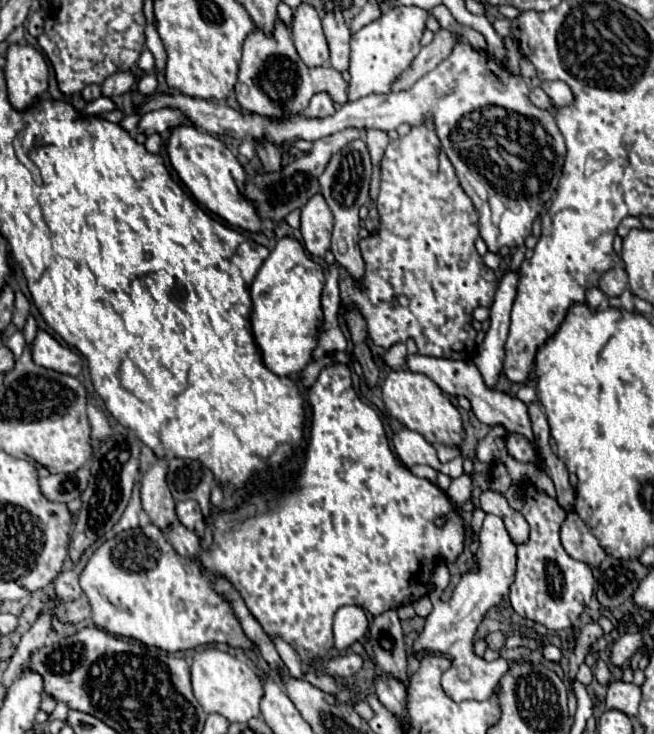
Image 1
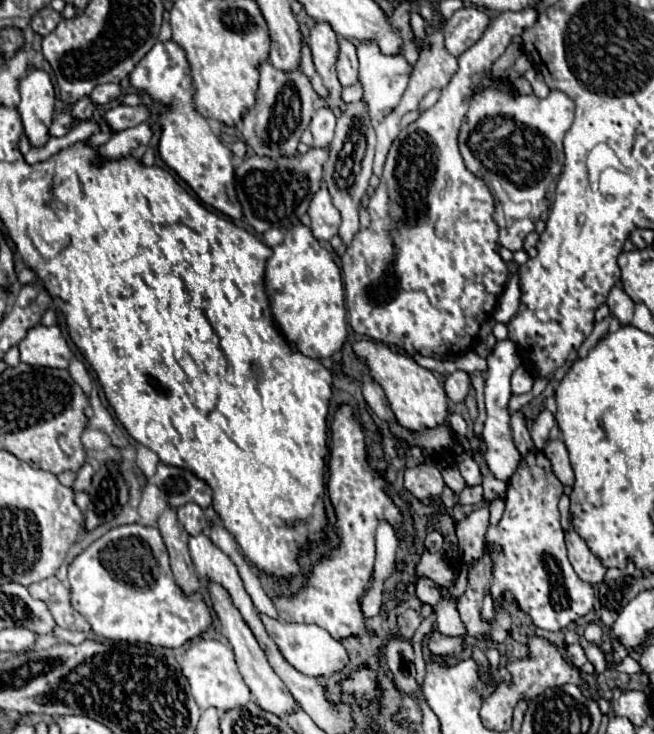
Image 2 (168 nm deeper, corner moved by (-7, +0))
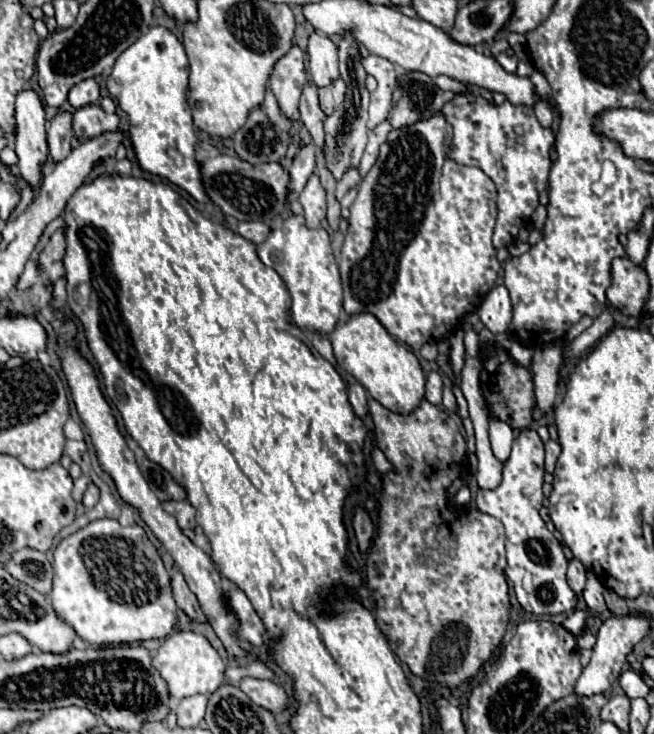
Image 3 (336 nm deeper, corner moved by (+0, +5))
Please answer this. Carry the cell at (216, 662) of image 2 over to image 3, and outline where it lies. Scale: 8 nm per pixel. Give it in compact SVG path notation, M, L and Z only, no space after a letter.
M180 630L168 636L152 656L152 666L160 672L162 680L168 684L168 694L174 704L186 696L210 694L224 684L226 662L218 656L218 652L210 646L210 642L202 634L190 630L188 632Z

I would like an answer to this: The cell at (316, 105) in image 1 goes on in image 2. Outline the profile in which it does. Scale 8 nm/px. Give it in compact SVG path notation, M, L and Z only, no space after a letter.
M321 107L315 111L311 125L309 125L313 139L315 139L315 143L313 143L315 147L327 147L333 141L335 121L337 121L337 115L329 107Z

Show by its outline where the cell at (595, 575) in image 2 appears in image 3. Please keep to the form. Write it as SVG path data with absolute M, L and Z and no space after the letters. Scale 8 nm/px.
M574 558L574 560L570 560L570 564L568 564L568 586L580 596L582 590L584 590L584 584L586 584L586 570L584 570L584 566Z

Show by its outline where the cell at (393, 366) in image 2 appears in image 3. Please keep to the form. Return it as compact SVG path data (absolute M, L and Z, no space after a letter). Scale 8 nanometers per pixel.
M370 312L348 316L344 324L336 324L334 332L328 334L328 340L332 342L338 366L352 374L368 390L368 394L388 410L410 414L424 400L426 376L418 364L418 358L408 346L394 340Z

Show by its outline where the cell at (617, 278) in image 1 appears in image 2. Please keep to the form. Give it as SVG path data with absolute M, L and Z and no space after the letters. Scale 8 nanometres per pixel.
M615 285L615 289L611 289L609 297L607 297L607 305L611 309L611 313L621 319L625 325L631 323L633 317L633 307L635 303L631 301L631 297L625 293L625 289L621 285Z

